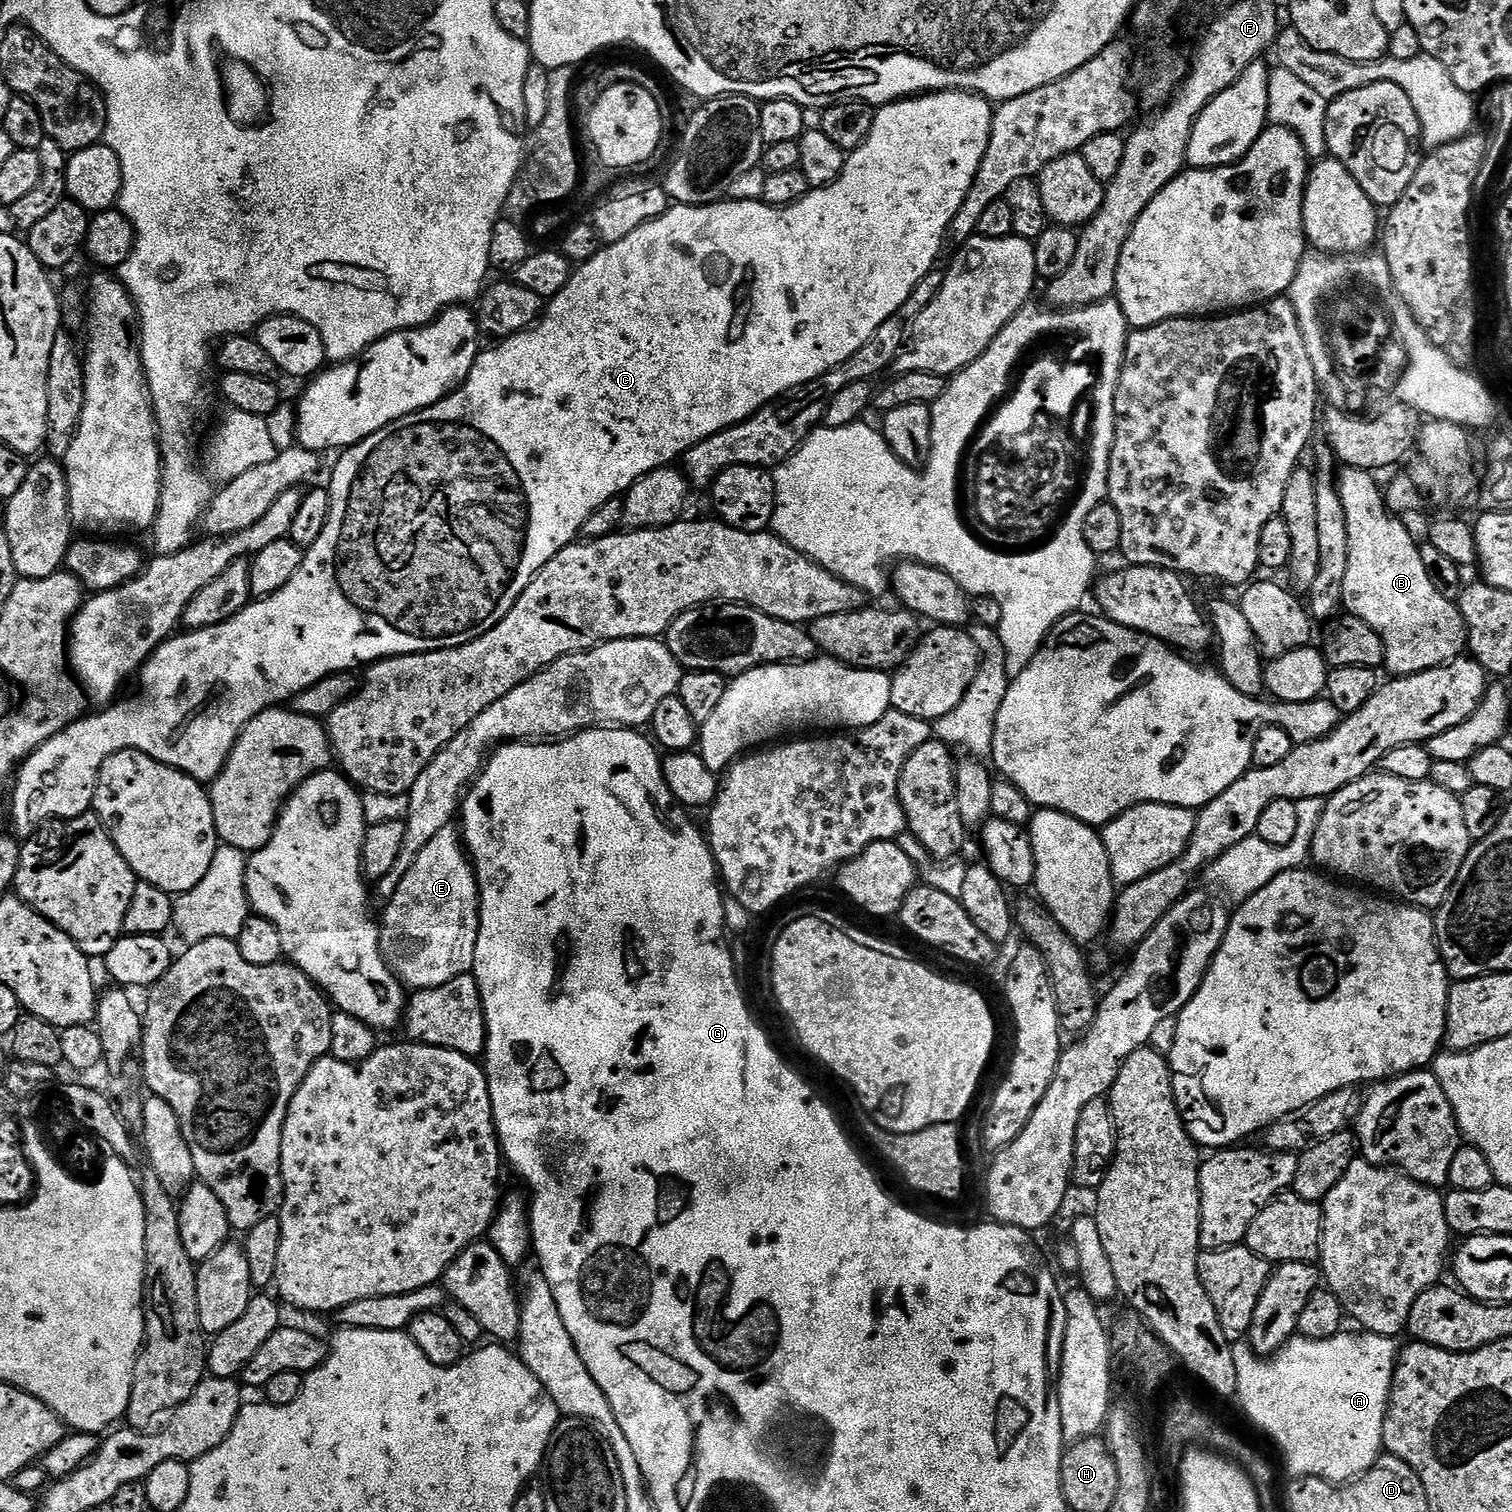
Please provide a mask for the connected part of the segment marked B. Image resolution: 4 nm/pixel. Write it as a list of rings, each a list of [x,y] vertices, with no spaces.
[[[1341,467],[1338,472],[1342,510],[1346,510],[1346,526],[1350,530],[1350,566],[1346,569],[1344,604],[1356,615],[1353,617],[1379,640],[1384,650],[1383,667],[1389,668],[1393,677],[1413,676],[1457,659],[1465,651],[1468,630],[1457,601],[1442,598],[1434,582],[1430,582],[1418,540],[1408,533],[1407,526],[1400,521],[1403,519],[1388,511],[1385,493],[1381,485],[1380,488],[1376,485],[1376,478],[1361,468]]]

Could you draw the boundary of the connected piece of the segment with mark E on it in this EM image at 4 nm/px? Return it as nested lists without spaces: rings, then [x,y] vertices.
[[[449,826],[438,830],[438,834],[434,834],[434,838],[430,838],[430,842],[426,842],[426,846],[422,846],[422,854],[418,854],[418,862],[414,862],[412,869],[406,873],[406,878],[399,882],[392,900],[383,905],[384,917],[379,917],[378,920],[380,952],[383,954],[390,971],[394,972],[397,978],[412,990],[437,988],[454,978],[469,975],[474,966],[474,950],[478,946],[478,930],[480,929],[480,888],[476,885],[476,869],[470,863],[470,857],[462,843],[461,833],[457,829],[455,832],[454,829],[455,827]]]

